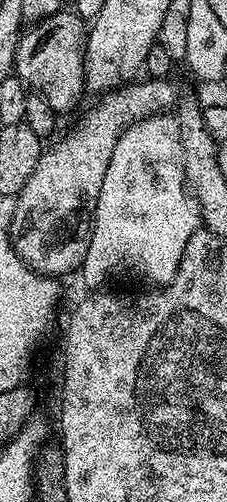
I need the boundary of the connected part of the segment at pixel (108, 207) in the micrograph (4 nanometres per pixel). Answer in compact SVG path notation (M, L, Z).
M157 115L132 122L118 139L110 167L106 167L106 179L102 179L90 247L86 247L86 259L82 266L84 281L89 285L87 288L99 290L115 277L141 277L155 287L169 285L180 266L186 243L190 243L201 225L200 205L190 195L182 163L182 139L175 116Z

